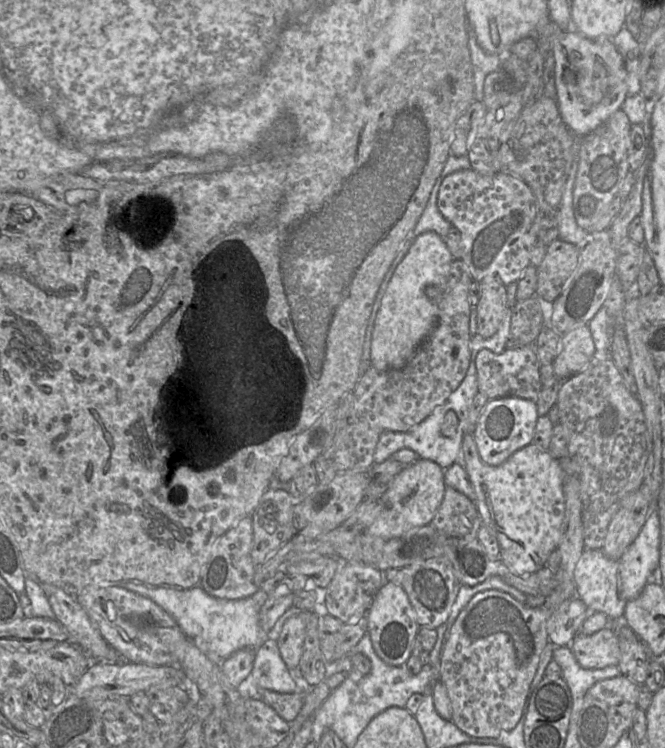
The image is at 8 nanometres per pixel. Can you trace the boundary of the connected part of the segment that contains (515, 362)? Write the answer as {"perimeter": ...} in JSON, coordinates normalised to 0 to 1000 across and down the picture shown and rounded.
{"perimeter":[[[803,463],[764,465],[752,473],[726,467],[716,476],[720,523],[728,525],[735,535],[779,531],[806,537],[815,520],[812,489]]]}

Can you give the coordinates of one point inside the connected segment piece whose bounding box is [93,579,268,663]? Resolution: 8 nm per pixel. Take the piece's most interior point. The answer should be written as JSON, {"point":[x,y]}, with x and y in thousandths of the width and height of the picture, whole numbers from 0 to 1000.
{"point":[329,838]}

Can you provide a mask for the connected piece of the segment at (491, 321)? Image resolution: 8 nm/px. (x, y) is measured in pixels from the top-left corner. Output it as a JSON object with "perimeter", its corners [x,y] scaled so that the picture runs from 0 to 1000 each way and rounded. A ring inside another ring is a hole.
{"perimeter":[[[732,369],[722,377],[723,394],[716,409],[717,447],[732,453],[749,441],[762,410],[762,386],[749,370]]]}

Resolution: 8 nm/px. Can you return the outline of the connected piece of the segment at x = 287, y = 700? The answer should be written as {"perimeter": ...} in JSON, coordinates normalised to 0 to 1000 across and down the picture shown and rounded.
{"perimeter":[[[448,902],[448,924],[442,926],[418,926],[394,921],[391,922],[391,933],[408,944],[429,964],[438,967],[456,944],[459,928],[469,918]]]}

